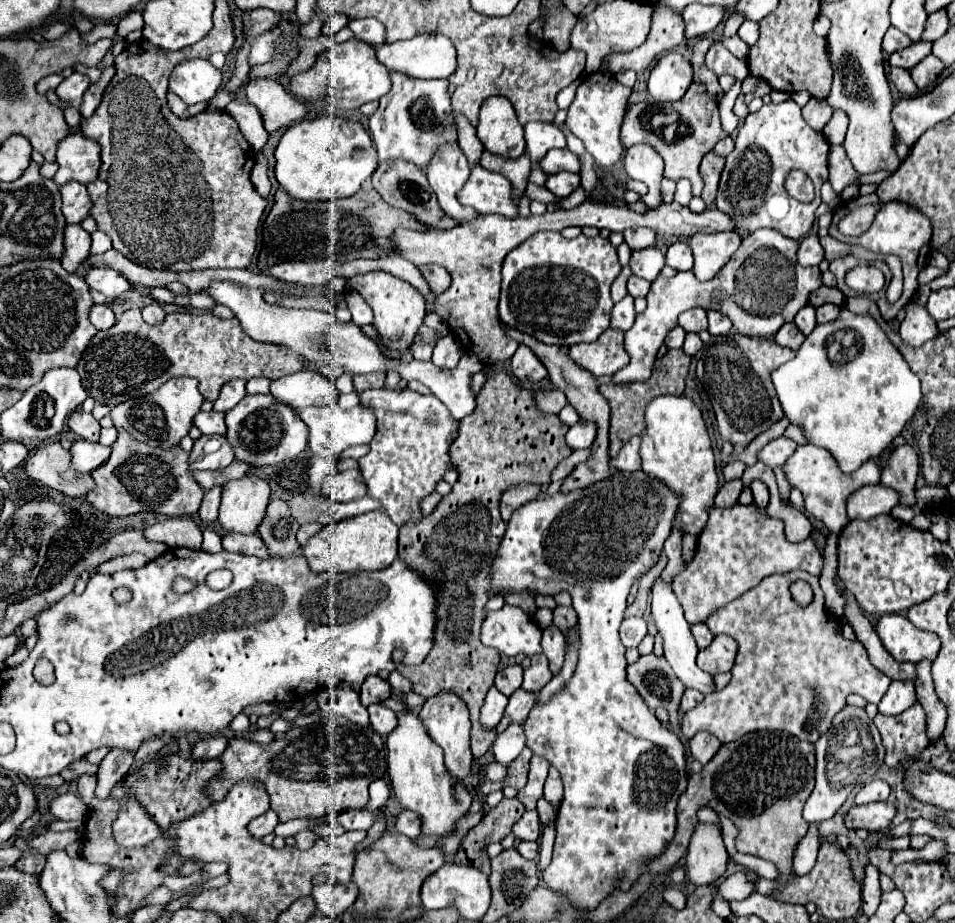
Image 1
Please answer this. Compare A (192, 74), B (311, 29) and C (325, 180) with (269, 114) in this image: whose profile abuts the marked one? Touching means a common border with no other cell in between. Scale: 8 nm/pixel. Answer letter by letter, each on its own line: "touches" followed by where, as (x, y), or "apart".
A: apart
B: apart
C: touches (294, 123)

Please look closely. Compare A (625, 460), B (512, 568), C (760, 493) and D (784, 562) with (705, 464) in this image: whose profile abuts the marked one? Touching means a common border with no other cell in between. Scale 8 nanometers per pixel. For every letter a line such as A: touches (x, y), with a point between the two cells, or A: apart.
A: touches (639, 452)
B: touches (669, 488)
C: apart
D: touches (706, 521)

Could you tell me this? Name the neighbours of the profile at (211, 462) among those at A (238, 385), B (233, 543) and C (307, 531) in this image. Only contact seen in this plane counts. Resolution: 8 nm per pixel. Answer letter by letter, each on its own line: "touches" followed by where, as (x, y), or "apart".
A: apart
B: apart
C: apart

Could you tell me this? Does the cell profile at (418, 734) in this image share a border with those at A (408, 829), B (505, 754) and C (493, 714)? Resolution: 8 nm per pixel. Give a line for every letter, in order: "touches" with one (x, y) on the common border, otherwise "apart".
A: touches (418, 817)
B: apart
C: apart

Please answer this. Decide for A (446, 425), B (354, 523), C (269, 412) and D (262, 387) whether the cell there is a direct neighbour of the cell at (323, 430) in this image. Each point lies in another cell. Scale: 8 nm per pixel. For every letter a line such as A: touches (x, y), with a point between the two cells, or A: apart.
A: touches (375, 420)
B: apart
C: touches (307, 429)
D: apart

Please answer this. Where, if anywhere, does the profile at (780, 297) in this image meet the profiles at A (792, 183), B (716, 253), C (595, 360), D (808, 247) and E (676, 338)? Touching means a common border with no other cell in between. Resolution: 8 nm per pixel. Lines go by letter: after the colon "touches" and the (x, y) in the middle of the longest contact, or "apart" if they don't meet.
A: apart
B: touches (719, 269)
C: touches (628, 356)
D: touches (798, 260)
E: touches (668, 332)

